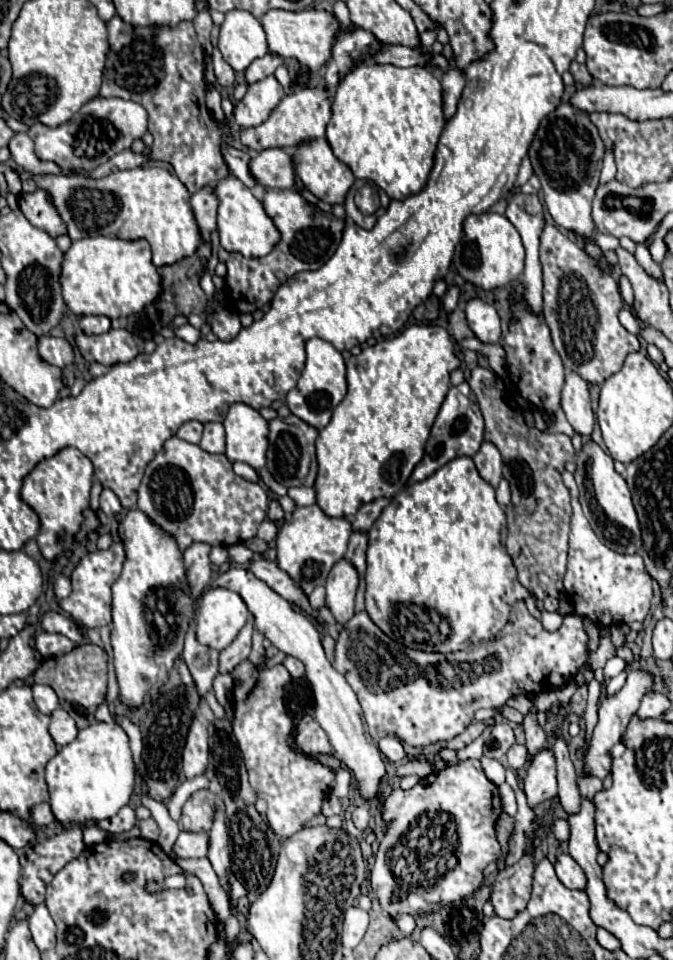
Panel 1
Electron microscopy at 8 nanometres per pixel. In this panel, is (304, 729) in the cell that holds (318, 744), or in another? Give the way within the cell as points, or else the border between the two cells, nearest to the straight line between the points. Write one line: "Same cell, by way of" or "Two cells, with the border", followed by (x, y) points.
Same cell, by way of (314, 735)

